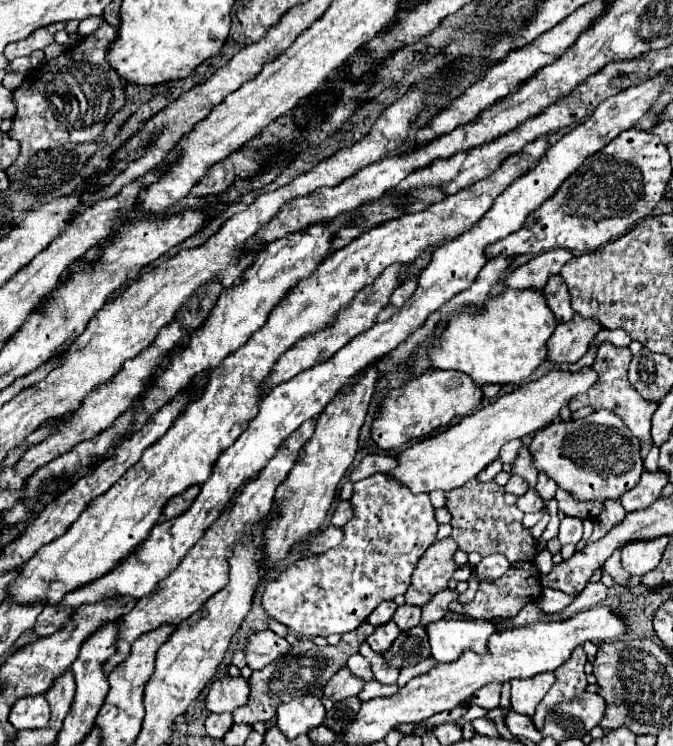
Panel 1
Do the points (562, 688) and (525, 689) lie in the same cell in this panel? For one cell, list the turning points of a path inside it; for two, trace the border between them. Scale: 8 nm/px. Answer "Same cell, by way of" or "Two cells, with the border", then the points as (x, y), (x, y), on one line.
Two cells, with the border (532, 717), (534, 717), (538, 704), (542, 702), (548, 690), (556, 681), (553, 671)

